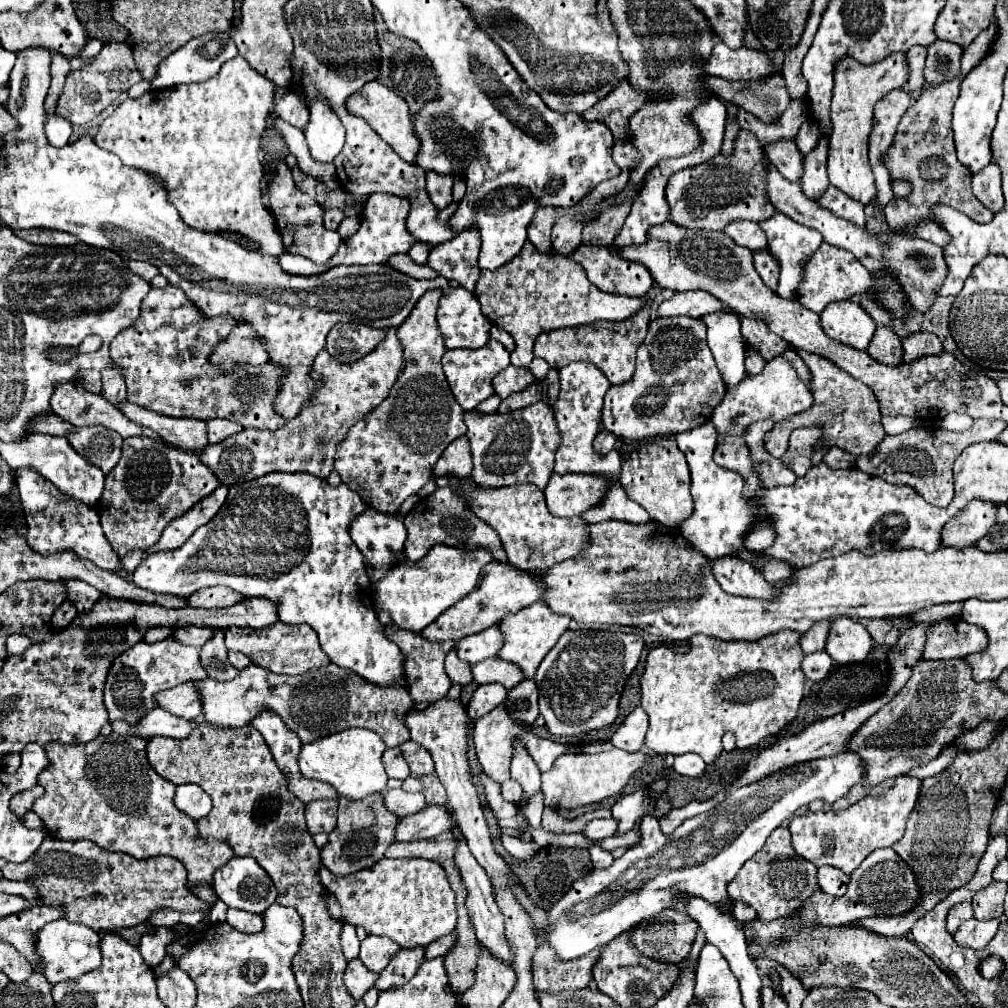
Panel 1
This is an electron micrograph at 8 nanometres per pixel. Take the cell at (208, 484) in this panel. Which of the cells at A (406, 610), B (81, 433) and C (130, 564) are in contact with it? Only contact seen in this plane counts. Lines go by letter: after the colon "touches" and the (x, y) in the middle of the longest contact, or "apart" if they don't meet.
A: apart
B: touches (119, 458)
C: touches (133, 550)

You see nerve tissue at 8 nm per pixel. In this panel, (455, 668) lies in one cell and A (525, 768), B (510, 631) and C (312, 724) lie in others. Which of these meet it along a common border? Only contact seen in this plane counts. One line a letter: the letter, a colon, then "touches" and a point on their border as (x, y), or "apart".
A: apart
B: apart
C: apart

